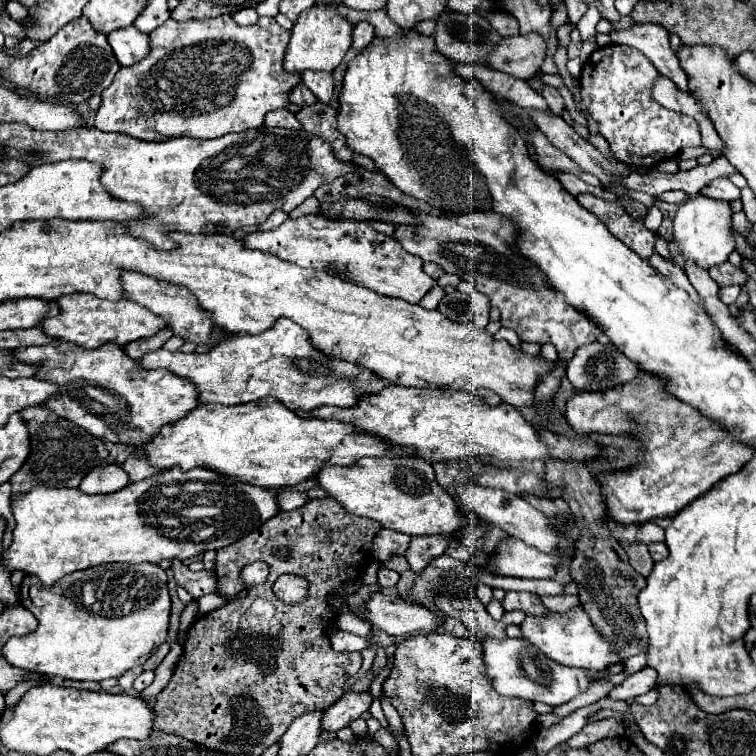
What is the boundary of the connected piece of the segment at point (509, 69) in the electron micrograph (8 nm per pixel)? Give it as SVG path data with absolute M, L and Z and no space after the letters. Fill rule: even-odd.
M518 34L502 38L498 48L490 54L490 66L494 70L506 72L520 80L530 80L540 72L546 58L546 42L540 34Z

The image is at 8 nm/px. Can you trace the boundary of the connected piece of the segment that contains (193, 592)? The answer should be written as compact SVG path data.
M176 560L172 564L174 564L172 572L174 572L178 586L182 586L194 600L198 600L204 594L216 592L216 572L208 572L208 570L192 572L188 566Z

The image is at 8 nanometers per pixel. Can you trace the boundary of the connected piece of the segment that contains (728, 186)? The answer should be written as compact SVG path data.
M722 178L722 180L712 180L710 184L706 184L706 188L702 188L700 194L708 198L732 202L740 198L740 188L736 188L728 178Z

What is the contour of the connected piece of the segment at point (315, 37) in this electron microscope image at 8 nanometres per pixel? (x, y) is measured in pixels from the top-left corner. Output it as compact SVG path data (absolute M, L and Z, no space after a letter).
M316 4L304 10L292 28L292 38L286 50L284 68L294 70L298 74L302 74L304 70L332 72L352 46L352 30L354 30L354 24L336 10L336 4L330 4L330 6Z

